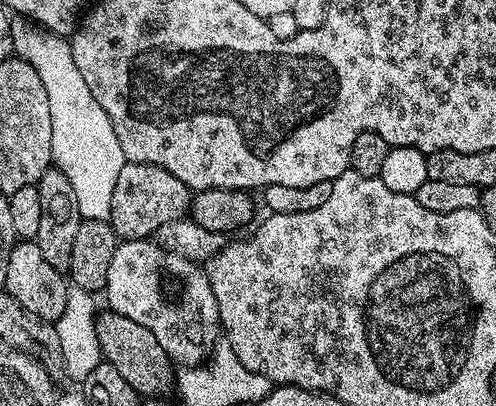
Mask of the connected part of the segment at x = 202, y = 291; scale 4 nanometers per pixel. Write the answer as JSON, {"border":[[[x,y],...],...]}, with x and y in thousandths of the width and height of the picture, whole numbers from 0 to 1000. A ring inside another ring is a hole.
{"border":[[[331,611],[319,613],[323,645],[315,645],[319,704],[315,714],[298,714],[298,744],[306,754],[230,754],[224,766],[278,793],[278,803],[294,803],[310,833],[319,833],[327,862],[345,877],[363,901],[393,901],[417,889],[423,862],[433,857],[448,828],[444,766],[431,734],[431,714],[419,692],[419,672],[401,648],[375,635],[351,635],[349,621]],[[375,648],[375,660],[359,650]]]}

